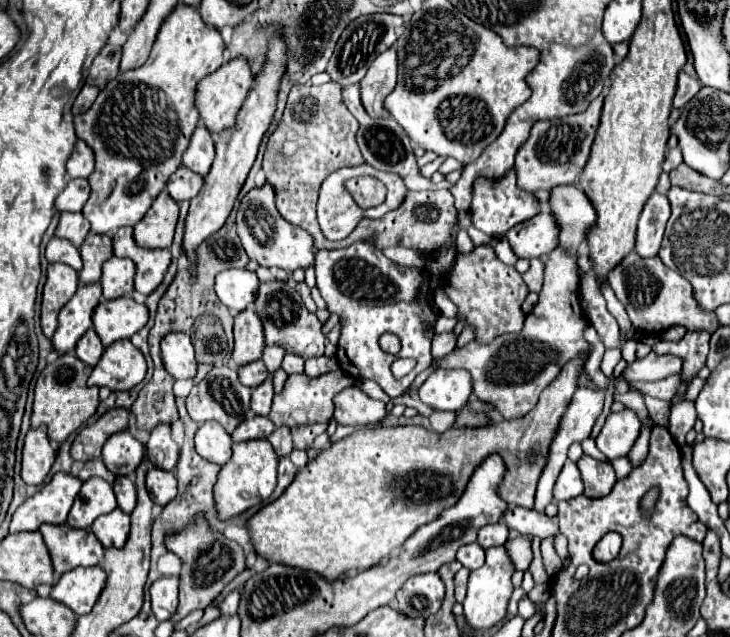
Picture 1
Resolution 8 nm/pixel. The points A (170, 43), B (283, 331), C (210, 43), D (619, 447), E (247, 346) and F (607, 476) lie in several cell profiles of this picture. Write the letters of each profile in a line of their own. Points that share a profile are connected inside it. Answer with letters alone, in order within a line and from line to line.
A C
B
D
E
F

